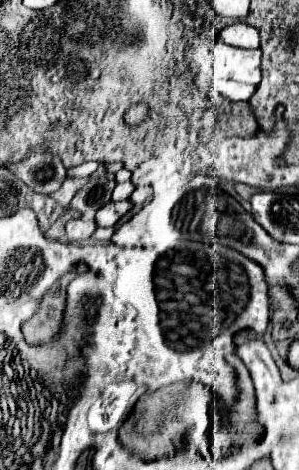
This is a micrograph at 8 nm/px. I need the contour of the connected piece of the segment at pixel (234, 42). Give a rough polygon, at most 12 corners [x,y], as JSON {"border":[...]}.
{"border":[[236,22],[220,32],[228,46],[254,50],[260,36],[254,26]]}

